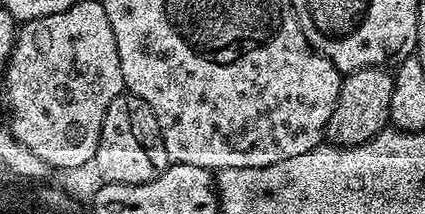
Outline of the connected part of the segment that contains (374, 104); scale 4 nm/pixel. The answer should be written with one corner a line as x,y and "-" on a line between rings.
378,65
346,74
339,82
339,98
333,107
333,115
329,115
326,140
333,145
352,147
365,144
388,128
391,119
389,103
394,82
392,70

